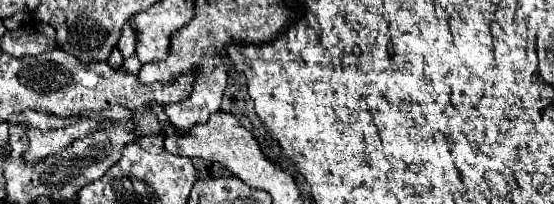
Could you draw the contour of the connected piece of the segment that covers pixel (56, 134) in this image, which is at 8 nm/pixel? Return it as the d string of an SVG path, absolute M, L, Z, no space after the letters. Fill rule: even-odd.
M80 118L78 124L70 124L66 128L48 130L48 132L28 128L28 126L20 126L20 128L24 128L24 132L28 136L28 150L24 152L24 162L34 164L34 162L40 162L40 160L56 154L62 148L68 148L74 140L100 130L102 122L98 122L94 118Z

